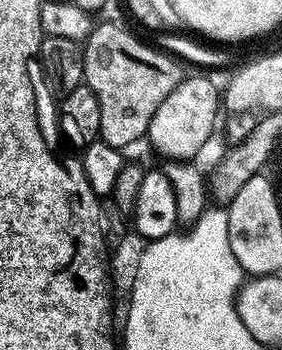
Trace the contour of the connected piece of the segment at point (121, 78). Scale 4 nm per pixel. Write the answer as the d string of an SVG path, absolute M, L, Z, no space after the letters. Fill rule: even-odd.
M96 22L91 29L91 36L82 44L83 48L83 83L89 89L93 89L93 93L97 97L97 105L101 105L101 129L99 130L99 139L102 142L113 145L120 149L127 149L130 143L135 143L138 139L142 140L146 136L149 129L149 121L153 121L153 113L157 113L157 105L161 105L161 101L165 101L165 97L169 97L169 93L173 93L173 89L177 89L177 85L185 78L185 71L182 66L166 51L159 50L158 46L151 45L146 47L137 36L131 31L126 31L119 23L99 23Z

